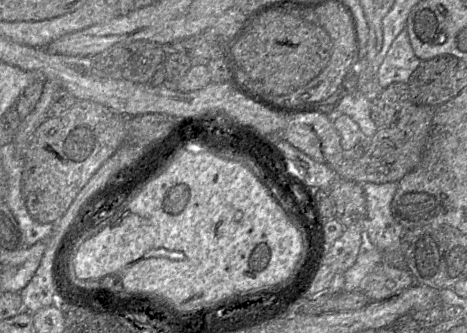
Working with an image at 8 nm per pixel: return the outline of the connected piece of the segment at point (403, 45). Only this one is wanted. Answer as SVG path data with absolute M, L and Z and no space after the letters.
M403 30L393 41L379 66L376 73L377 82L382 88L395 82L408 83L421 62L412 49L408 32Z

